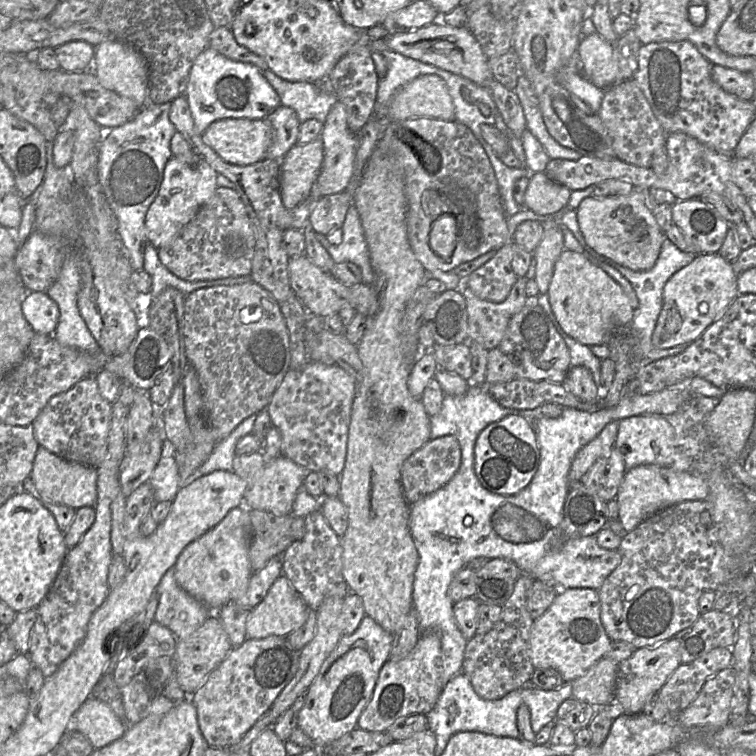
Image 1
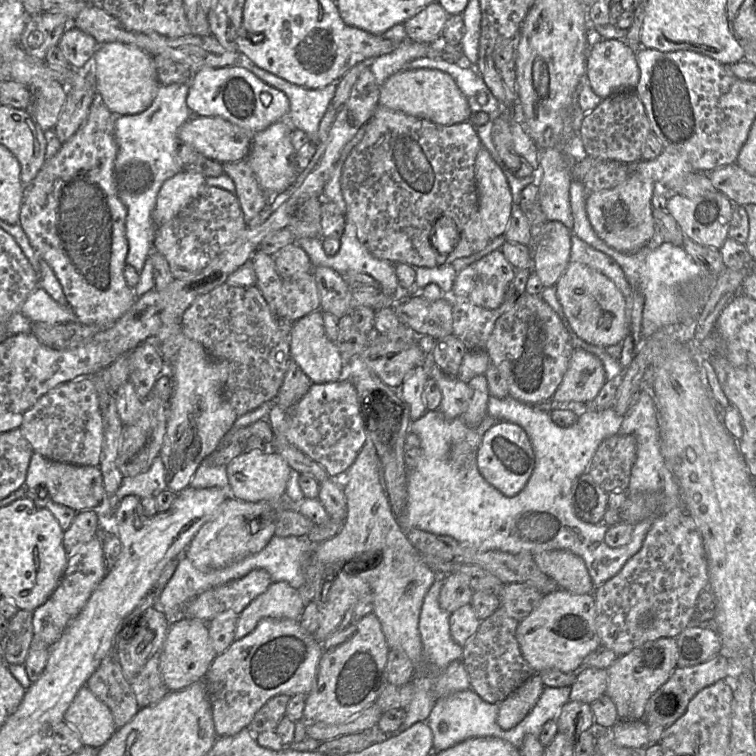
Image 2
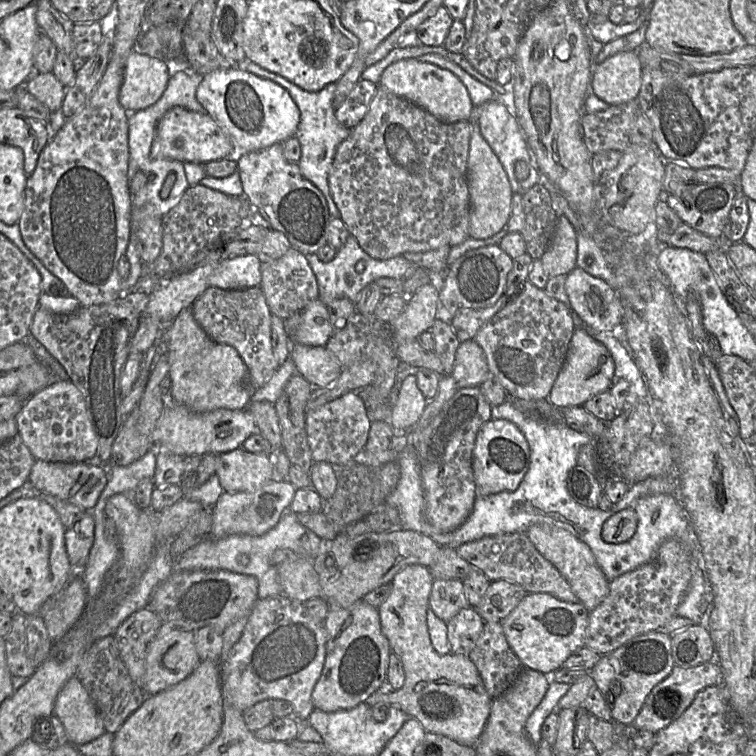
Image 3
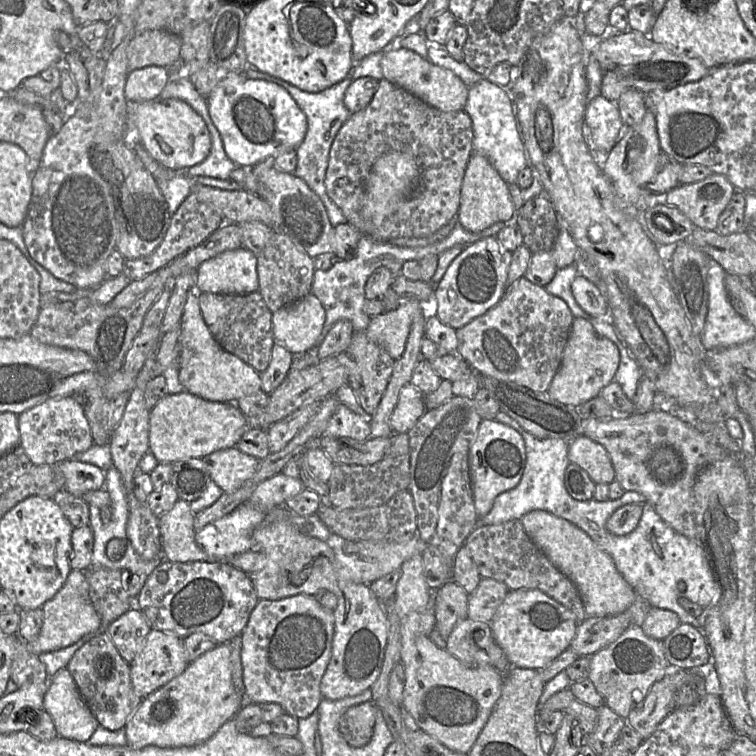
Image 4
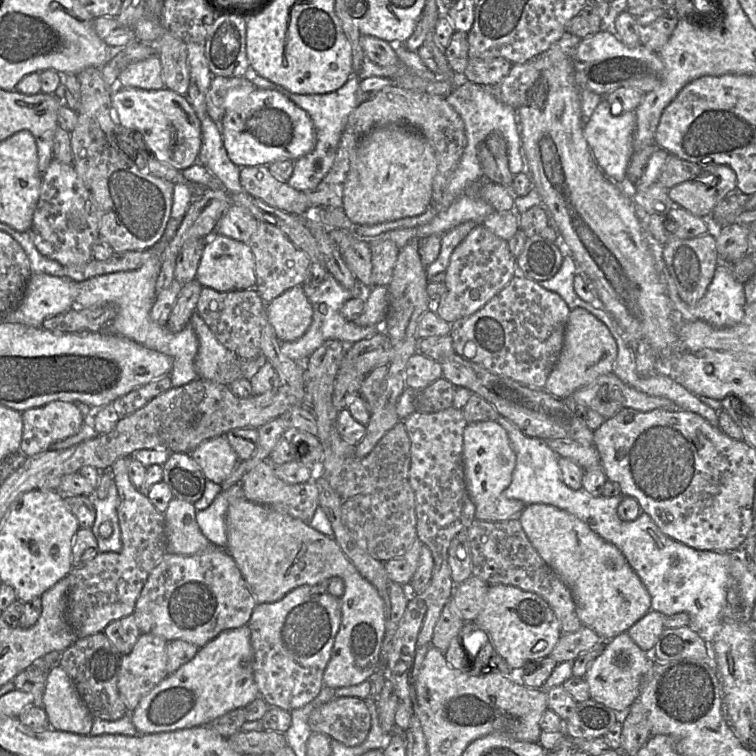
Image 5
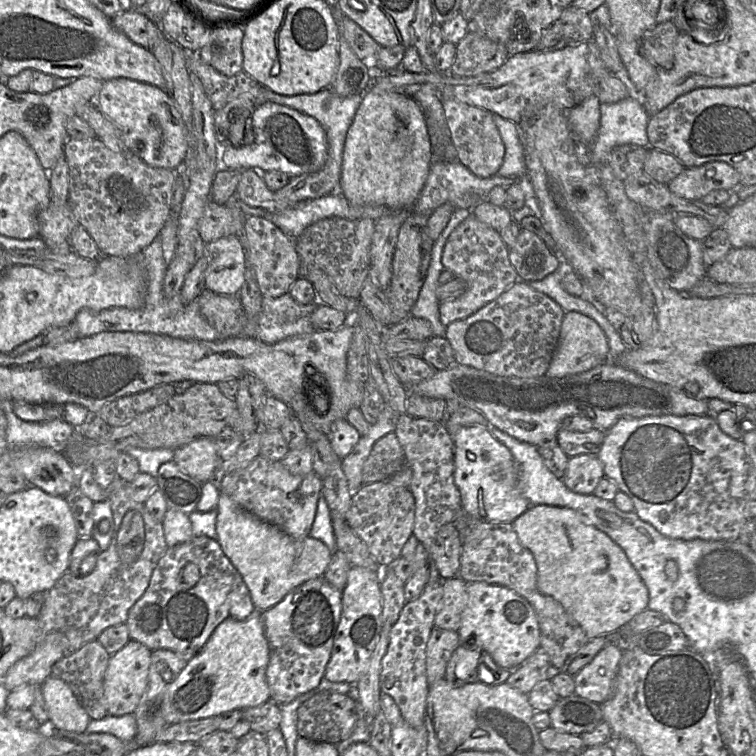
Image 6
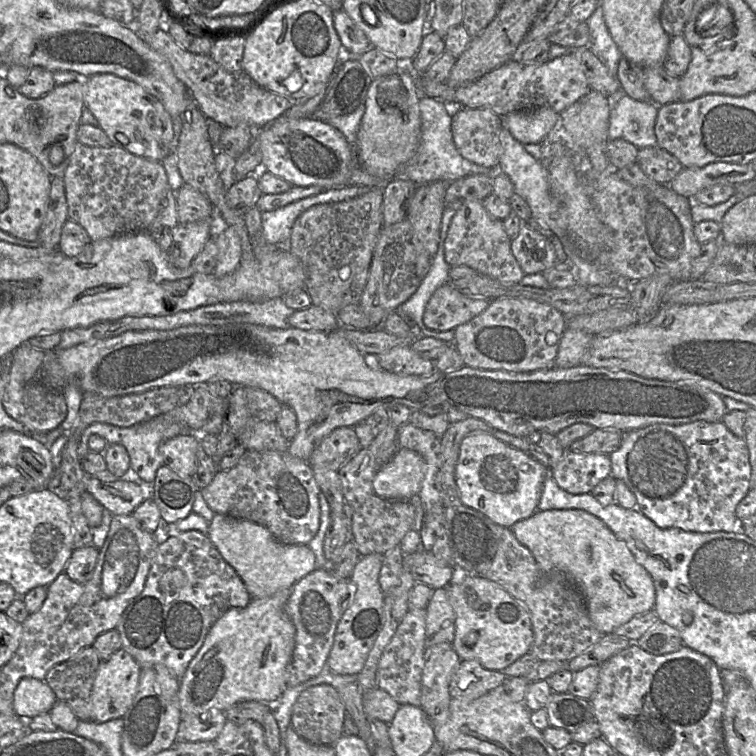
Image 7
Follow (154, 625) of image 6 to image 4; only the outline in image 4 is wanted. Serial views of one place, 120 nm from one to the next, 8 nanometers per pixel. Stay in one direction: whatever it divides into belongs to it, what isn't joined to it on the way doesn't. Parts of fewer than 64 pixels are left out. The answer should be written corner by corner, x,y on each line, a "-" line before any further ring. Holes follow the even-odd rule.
162,561
149,575
136,598
136,607
152,630
185,638
194,633
211,637
217,644
240,636
259,599
250,577
226,561

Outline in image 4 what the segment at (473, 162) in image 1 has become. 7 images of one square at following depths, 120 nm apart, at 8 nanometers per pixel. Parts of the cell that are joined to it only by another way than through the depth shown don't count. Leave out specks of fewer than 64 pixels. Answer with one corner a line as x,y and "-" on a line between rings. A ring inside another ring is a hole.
382,79
370,103
362,110
350,114
339,129
330,148
328,168
324,179
327,195
343,212
347,223
361,235
376,241
388,242
396,238
429,236
446,225
460,209
461,190
467,165
473,154
474,130
472,119
465,110
441,111
430,106
407,90
-
388,151
407,151
418,162
420,177
412,196
380,224
363,216
366,183
376,160

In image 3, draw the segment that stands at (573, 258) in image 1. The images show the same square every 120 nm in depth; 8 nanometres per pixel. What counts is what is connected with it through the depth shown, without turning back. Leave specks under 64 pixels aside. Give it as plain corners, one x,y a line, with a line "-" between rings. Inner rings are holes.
577,266
567,275
565,290
573,309
589,327
597,331
621,328
621,298
603,279

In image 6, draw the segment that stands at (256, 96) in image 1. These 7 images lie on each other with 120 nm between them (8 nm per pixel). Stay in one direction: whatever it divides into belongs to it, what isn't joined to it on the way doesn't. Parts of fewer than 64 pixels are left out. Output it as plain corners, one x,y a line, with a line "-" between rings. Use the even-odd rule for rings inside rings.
267,101
252,110
253,141
247,145
220,145
218,169
277,170
289,177
320,170
327,158
326,134
320,123
295,109

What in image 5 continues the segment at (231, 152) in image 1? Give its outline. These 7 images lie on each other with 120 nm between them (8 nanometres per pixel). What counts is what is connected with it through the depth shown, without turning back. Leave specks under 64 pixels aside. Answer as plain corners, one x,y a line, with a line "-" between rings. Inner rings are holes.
116,87
111,95
111,106
119,125
141,134
158,161
179,172
198,161
202,146
201,122
185,95
167,88
144,90

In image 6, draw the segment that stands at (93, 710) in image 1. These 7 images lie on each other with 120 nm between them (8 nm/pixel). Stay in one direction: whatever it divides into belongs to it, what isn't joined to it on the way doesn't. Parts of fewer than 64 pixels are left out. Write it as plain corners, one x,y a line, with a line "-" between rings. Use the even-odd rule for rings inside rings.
50,675
41,685
49,722
57,729
85,732
91,718
69,685

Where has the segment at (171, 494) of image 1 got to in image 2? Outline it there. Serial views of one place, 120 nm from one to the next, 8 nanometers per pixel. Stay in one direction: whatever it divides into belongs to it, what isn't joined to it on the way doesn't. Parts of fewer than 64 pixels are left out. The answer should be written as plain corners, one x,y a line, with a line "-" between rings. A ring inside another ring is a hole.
158,455
150,469
133,477
123,477
122,482
112,497
106,496
106,504
99,507
99,525
104,516
112,525
112,515
118,503
127,495
135,495
139,498
154,497
167,489
165,482
166,470
162,458

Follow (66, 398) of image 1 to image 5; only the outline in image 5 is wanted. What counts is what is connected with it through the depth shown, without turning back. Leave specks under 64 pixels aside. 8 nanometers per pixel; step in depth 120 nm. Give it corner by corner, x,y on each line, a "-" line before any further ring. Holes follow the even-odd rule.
54,401
21,413
20,451
27,457
46,452
51,445
77,434
88,421
73,402

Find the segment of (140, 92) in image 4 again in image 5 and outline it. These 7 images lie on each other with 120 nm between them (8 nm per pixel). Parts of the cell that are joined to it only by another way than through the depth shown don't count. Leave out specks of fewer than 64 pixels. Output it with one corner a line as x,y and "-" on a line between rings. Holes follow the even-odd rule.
157,55
127,66
118,77
117,87
160,90
165,88

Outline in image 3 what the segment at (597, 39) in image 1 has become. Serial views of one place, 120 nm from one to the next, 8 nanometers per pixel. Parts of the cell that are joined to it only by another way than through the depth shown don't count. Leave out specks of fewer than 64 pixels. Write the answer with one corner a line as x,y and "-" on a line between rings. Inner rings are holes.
636,51
619,52
594,65
591,88
609,105
638,98
642,83
642,64

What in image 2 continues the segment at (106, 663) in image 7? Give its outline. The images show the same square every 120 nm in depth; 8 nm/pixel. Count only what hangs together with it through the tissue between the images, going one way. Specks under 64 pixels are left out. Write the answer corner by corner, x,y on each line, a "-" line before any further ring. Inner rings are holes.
187,617
170,620
170,627
159,659
159,670
163,682
169,691
182,690
203,679
216,656
207,622

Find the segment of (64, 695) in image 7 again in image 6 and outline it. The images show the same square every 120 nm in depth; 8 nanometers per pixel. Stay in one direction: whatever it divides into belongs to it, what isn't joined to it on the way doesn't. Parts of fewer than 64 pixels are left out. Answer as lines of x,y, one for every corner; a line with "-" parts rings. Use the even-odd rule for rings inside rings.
96,639
86,643
79,650
60,659
52,666
51,675
62,679
69,685
91,720
108,716
104,700
103,679
110,657
110,654

